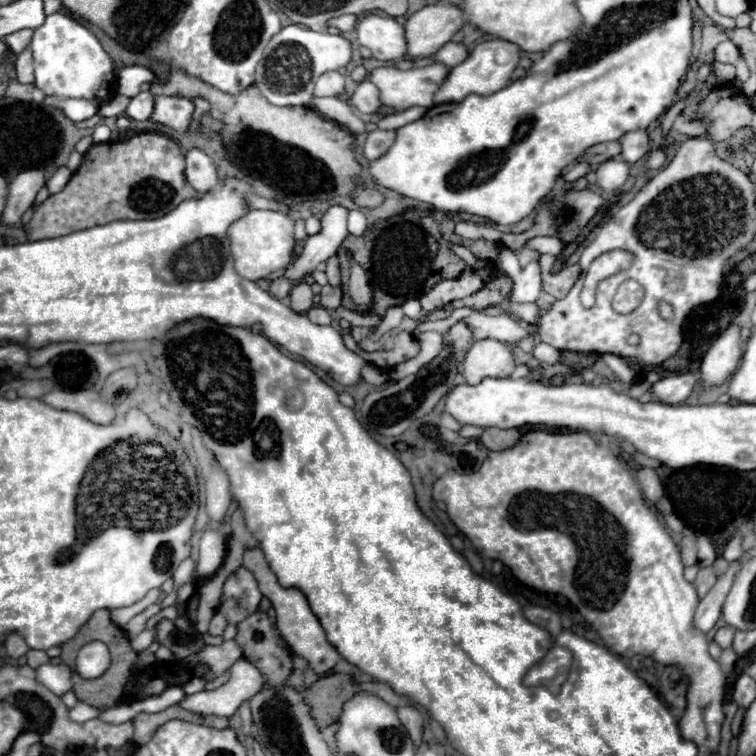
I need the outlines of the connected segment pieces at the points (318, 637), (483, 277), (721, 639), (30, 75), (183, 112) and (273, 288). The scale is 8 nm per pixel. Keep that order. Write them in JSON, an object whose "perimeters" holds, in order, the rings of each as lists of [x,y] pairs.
{"perimeters":[[[[248,549],[246,555],[244,555],[244,567],[254,573],[254,579],[258,581],[260,593],[270,599],[270,603],[272,603],[272,607],[276,611],[278,631],[284,637],[284,641],[288,643],[290,651],[300,655],[300,657],[304,657],[316,673],[320,673],[320,675],[328,673],[340,661],[340,653],[328,643],[326,633],[324,633],[320,621],[316,619],[316,615],[310,611],[310,605],[308,605],[304,593],[300,589],[296,589],[296,587],[282,587],[278,583],[276,575],[272,573],[272,569],[270,569],[270,565],[268,565],[268,561],[266,561],[262,551]]],[[[424,217],[422,219],[422,225],[434,233],[434,237],[444,243],[446,247],[450,247],[456,255],[460,255],[464,261],[466,261],[466,269],[464,273],[460,273],[460,277],[456,279],[450,279],[450,281],[442,281],[440,285],[436,285],[436,289],[432,289],[432,293],[426,293],[424,297],[420,297],[420,303],[422,303],[422,309],[426,313],[434,311],[434,309],[442,309],[446,303],[452,303],[452,301],[458,301],[458,299],[464,299],[472,293],[476,293],[478,289],[482,289],[492,277],[494,277],[494,271],[492,271],[492,265],[488,261],[480,261],[476,259],[464,245],[456,245],[456,243],[450,243],[442,237],[440,233],[440,227],[438,223],[432,219],[432,217]]],[[[722,627],[722,629],[716,631],[714,641],[716,641],[722,649],[726,649],[726,647],[732,645],[732,637],[734,637],[734,629],[732,629],[732,627]]],[[[24,49],[16,61],[16,79],[24,85],[34,83],[34,69],[32,69],[32,53],[30,49]]],[[[160,95],[154,101],[154,111],[152,111],[150,121],[166,125],[174,129],[176,133],[186,133],[192,113],[194,113],[194,105],[190,99]]],[[[278,277],[272,285],[270,285],[270,293],[276,297],[276,299],[284,299],[288,293],[290,293],[290,281],[284,281],[284,277]]]]}

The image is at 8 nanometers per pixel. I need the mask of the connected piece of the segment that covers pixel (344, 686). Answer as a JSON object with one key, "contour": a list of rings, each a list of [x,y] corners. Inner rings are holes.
{"contour":[[[330,673],[320,677],[310,689],[304,691],[304,699],[312,707],[312,717],[320,729],[336,723],[342,715],[342,707],[358,693],[358,685],[350,675]]]}

